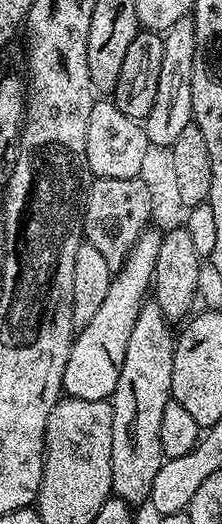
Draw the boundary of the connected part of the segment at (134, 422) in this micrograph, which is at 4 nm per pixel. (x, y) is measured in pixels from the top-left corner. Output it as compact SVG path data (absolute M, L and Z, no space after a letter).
M155 299L145 300L142 310L138 310L134 330L130 332L126 358L122 358L122 374L118 374L118 386L110 397L114 414L114 442L110 446L112 491L133 506L148 500L154 478L166 459L160 431L162 410L166 410L174 374L176 341L172 328Z

